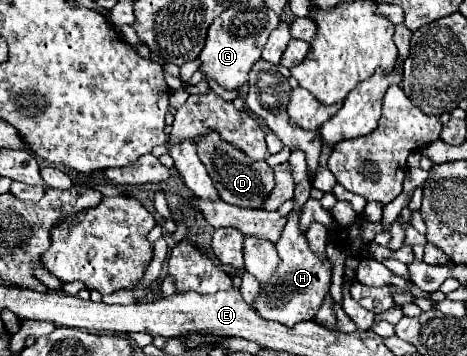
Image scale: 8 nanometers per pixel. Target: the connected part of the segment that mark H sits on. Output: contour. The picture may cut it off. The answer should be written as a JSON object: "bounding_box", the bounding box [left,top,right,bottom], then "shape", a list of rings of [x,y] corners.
{"bounding_box":[252,152,332,328],"shape":[[[302,152],[290,154],[290,166],[296,180],[296,192],[292,198],[294,208],[288,214],[288,222],[282,230],[282,236],[274,244],[280,258],[278,272],[274,272],[274,280],[270,280],[270,284],[260,288],[260,292],[254,296],[254,302],[252,302],[252,308],[258,312],[258,316],[264,316],[266,320],[276,320],[278,324],[286,324],[288,328],[292,328],[302,320],[314,320],[332,284],[332,262],[326,256],[314,256],[314,252],[310,252],[304,232],[298,228],[298,214],[302,214],[302,208],[310,198],[310,190],[312,190],[304,154]]]}

